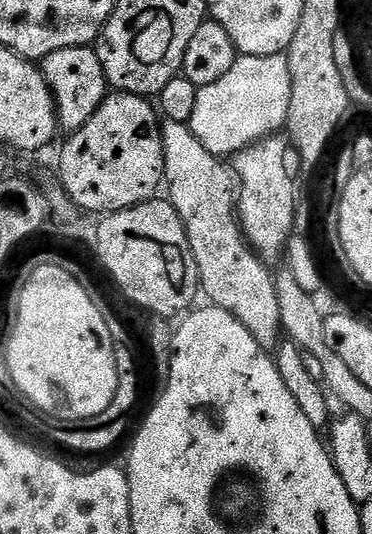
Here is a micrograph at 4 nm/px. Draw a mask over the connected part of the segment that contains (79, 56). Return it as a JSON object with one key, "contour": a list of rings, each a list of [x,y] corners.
{"contour":[[[91,46],[58,49],[50,53],[39,64],[39,68],[56,101],[56,121],[61,132],[71,133],[82,129],[82,125],[86,125],[86,121],[90,121],[90,117],[94,117],[94,113],[102,105],[104,96],[109,94],[110,88],[102,69],[102,61]]]}

